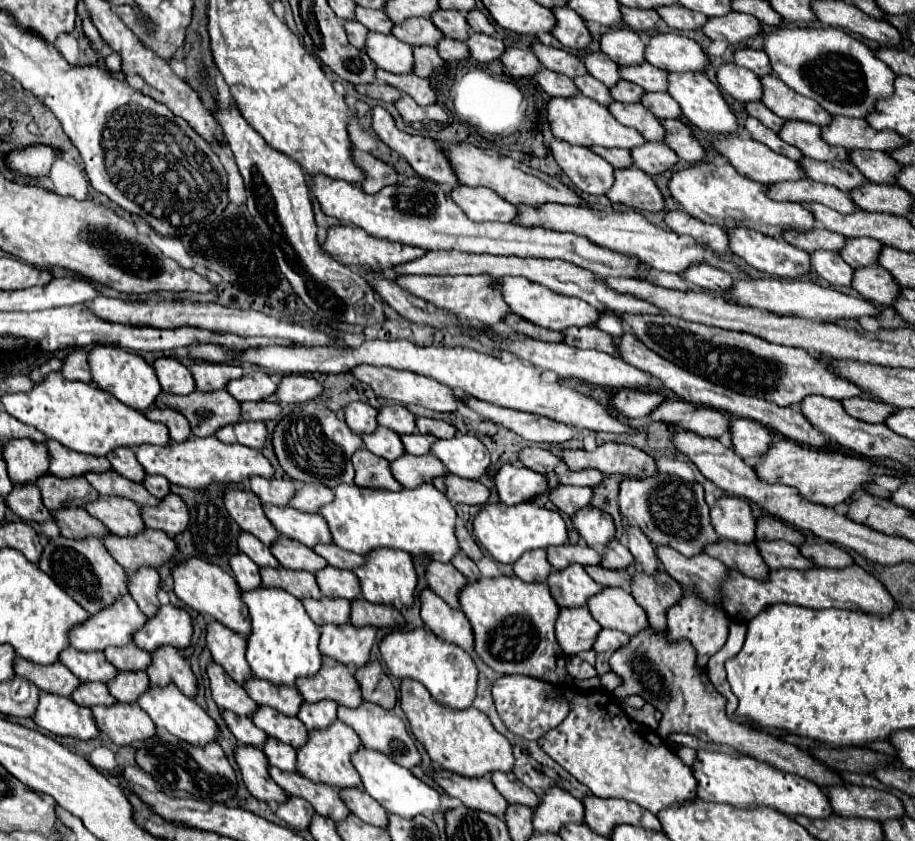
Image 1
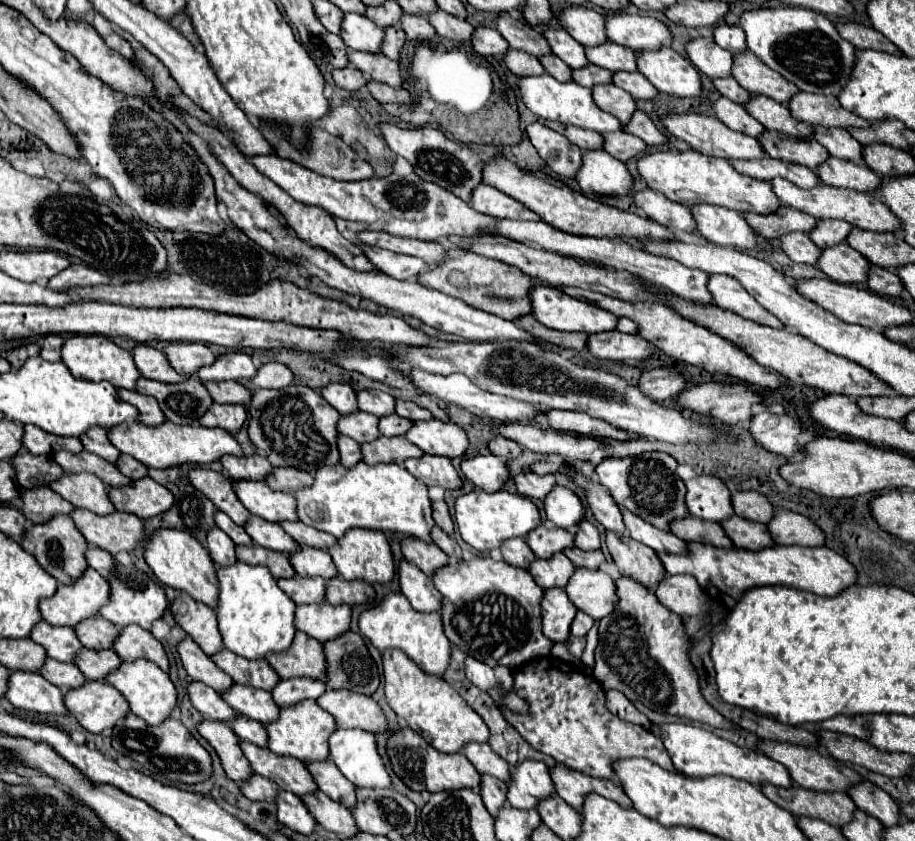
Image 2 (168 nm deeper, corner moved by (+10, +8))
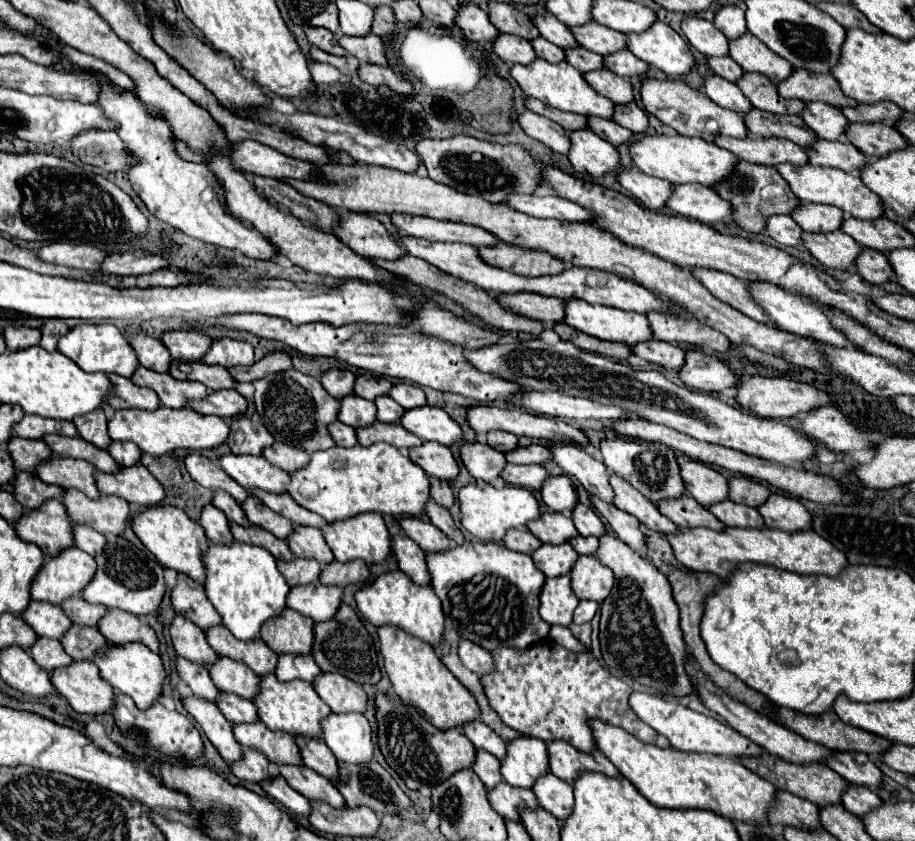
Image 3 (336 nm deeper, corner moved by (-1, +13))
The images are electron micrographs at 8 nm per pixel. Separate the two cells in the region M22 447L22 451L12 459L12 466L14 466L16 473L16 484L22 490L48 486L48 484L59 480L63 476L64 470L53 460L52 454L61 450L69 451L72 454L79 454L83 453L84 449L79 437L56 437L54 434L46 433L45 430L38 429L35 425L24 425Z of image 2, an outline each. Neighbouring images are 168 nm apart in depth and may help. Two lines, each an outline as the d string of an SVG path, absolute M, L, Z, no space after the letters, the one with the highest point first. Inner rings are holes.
M24 425L22 447L33 455L52 456L57 451L66 450L72 454L83 453L79 437L56 437L35 425Z
M24 448L13 457L12 466L16 473L16 484L22 490L48 486L64 474L52 456L33 455Z

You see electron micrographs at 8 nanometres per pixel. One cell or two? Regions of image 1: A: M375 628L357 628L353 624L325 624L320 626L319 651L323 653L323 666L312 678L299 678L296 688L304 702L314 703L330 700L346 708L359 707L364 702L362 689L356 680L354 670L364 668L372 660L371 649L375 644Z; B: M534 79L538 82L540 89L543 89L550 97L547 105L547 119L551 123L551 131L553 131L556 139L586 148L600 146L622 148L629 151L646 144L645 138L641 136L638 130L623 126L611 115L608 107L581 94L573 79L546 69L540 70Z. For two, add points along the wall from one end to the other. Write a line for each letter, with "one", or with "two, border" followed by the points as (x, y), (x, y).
A: two, border (324, 657), (327, 656), (340, 661), (353, 670)
B: two, border (579, 93), (570, 97), (550, 98)

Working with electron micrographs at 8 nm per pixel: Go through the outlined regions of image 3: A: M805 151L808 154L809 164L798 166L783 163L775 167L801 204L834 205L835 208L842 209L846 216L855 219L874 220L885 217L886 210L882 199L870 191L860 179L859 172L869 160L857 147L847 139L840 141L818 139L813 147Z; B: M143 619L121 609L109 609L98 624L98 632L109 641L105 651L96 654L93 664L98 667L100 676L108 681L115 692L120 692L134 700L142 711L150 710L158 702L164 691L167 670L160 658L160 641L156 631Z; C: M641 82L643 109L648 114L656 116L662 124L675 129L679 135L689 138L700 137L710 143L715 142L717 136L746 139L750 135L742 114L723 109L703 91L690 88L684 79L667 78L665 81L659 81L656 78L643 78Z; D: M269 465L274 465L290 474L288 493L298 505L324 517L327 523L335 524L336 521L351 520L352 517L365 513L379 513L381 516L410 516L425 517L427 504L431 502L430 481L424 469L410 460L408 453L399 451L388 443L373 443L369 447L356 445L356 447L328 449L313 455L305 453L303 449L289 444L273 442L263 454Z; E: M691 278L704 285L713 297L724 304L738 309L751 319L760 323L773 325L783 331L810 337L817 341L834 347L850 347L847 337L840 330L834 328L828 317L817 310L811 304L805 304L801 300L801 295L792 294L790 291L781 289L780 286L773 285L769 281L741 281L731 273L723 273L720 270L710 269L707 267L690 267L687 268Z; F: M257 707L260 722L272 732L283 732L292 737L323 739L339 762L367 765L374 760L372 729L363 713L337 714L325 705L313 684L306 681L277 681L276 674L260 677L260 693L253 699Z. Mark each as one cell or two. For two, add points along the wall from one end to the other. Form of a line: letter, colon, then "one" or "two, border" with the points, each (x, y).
A: two, border (809, 164), (839, 168), (845, 172), (856, 172), (858, 174)
B: two, border (109, 644), (121, 645), (140, 642), (158, 654)
C: one
D: two, border (311, 455), (303, 467), (290, 474)
E: two, border (745, 282), (744, 286), (751, 299), (773, 324)
F: two, border (333, 712), (322, 722), (322, 738)

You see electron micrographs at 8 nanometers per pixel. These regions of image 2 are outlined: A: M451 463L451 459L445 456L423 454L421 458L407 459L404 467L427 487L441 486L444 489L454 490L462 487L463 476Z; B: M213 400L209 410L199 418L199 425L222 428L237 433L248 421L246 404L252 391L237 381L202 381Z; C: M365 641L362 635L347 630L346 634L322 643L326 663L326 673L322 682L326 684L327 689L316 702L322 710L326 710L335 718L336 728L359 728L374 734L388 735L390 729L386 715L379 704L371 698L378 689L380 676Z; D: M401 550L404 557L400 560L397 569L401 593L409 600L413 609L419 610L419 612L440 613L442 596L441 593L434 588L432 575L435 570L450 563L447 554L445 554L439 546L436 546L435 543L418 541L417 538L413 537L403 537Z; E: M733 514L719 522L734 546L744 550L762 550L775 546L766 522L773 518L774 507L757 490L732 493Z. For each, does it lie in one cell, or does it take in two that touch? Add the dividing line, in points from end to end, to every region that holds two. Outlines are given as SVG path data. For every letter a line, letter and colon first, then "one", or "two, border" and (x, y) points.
A: one
B: two, border (213, 402), (229, 403), (245, 405)
C: two, border (327, 688), (350, 689), (370, 697)
D: two, border (404, 557), (418, 567), (431, 577)
E: two, border (733, 513), (749, 519), (765, 524)

